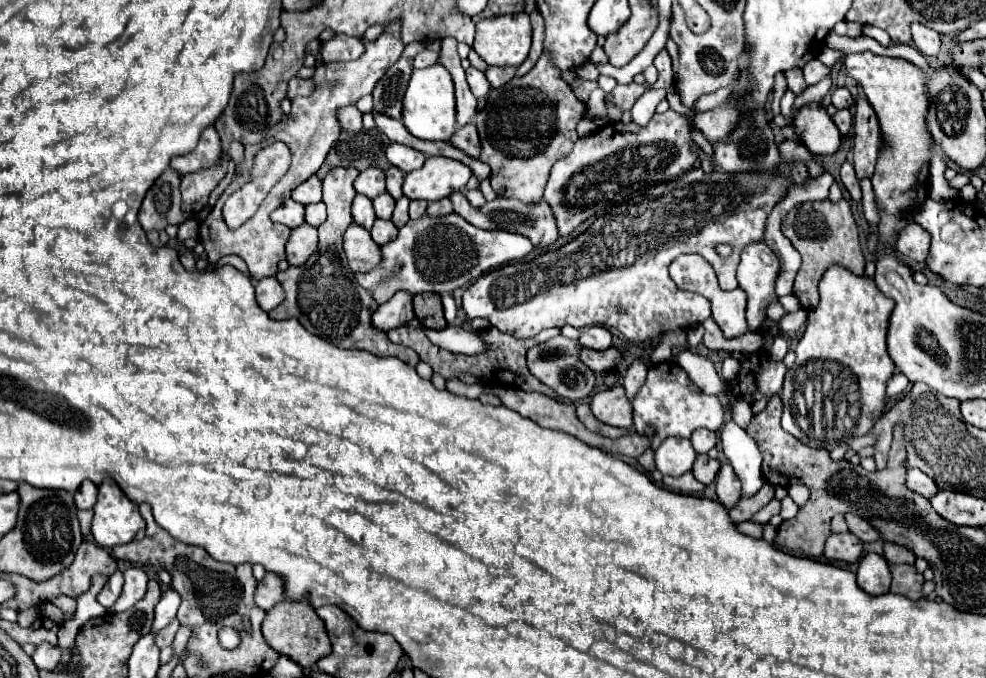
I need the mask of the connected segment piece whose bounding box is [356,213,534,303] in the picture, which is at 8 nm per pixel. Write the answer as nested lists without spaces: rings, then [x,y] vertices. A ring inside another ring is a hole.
[[[450,213],[446,217],[432,219],[422,215],[420,219],[408,221],[400,227],[400,233],[394,241],[382,245],[382,261],[368,273],[356,273],[358,283],[374,293],[378,303],[386,303],[396,291],[416,293],[452,293],[454,289],[480,279],[482,275],[496,271],[504,265],[526,259],[534,251],[530,239],[518,233],[508,231],[484,231],[472,227],[460,215]],[[396,263],[402,263],[402,269],[392,277]]]

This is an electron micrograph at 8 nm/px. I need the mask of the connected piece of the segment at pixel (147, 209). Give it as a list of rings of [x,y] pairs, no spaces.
[[[166,169],[148,189],[140,213],[140,225],[150,231],[162,231],[166,225],[180,225],[186,217],[180,211],[180,173]]]

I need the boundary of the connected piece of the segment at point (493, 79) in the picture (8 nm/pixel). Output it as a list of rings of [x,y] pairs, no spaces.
[[[488,67],[486,79],[492,87],[502,87],[514,77],[514,73],[516,73],[516,67]]]

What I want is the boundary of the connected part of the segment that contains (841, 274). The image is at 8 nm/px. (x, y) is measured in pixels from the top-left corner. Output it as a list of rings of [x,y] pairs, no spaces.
[[[830,265],[820,279],[820,303],[808,311],[808,327],[796,345],[796,363],[842,363],[854,371],[858,379],[858,419],[854,419],[854,437],[866,435],[876,415],[886,405],[886,381],[894,373],[894,361],[886,351],[888,319],[894,299],[886,297],[874,279],[854,275],[846,267]]]

